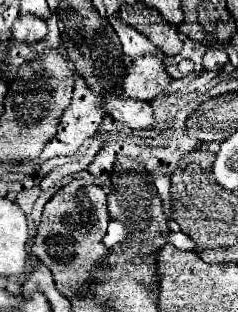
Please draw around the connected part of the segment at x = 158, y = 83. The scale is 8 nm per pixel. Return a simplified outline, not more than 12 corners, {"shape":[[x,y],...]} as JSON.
{"shape":[[140,55],[124,77],[124,93],[152,101],[172,77],[154,55]]}

